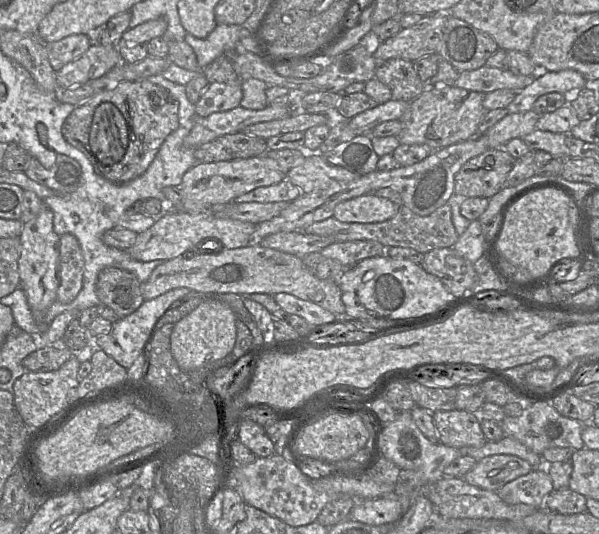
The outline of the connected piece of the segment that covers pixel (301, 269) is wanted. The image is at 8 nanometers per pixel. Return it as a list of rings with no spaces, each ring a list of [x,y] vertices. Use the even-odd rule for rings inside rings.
[[[203,244],[196,249],[197,251],[194,254],[176,257],[174,259],[167,260],[167,261],[163,262],[162,264],[160,264],[159,266],[157,266],[152,271],[148,280],[143,282],[141,285],[143,299],[144,300],[151,300],[151,299],[154,299],[154,298],[166,293],[169,290],[176,289],[176,288],[188,288],[192,291],[201,292],[201,293],[235,293],[235,294],[239,294],[239,295],[262,293],[262,294],[268,294],[268,295],[274,296],[277,293],[288,293],[288,294],[291,294],[291,295],[293,295],[299,299],[315,303],[315,304],[321,306],[322,308],[328,310],[329,312],[333,313],[336,316],[334,318],[334,320],[348,319],[348,317],[345,315],[345,306],[344,306],[342,299],[341,299],[341,291],[340,291],[338,283],[336,281],[333,281],[333,280],[327,280],[327,279],[322,280],[322,279],[319,279],[318,277],[316,277],[316,275],[304,265],[302,258],[299,258],[297,256],[294,256],[294,255],[282,252],[282,251],[278,251],[275,249],[263,247],[261,244],[259,244],[259,245],[248,245],[248,246],[240,247],[240,248],[236,248],[236,249],[220,248],[219,252],[215,253],[215,254],[198,253],[198,252],[203,252],[204,250],[209,250],[210,248],[215,248],[214,245],[215,244]]]

